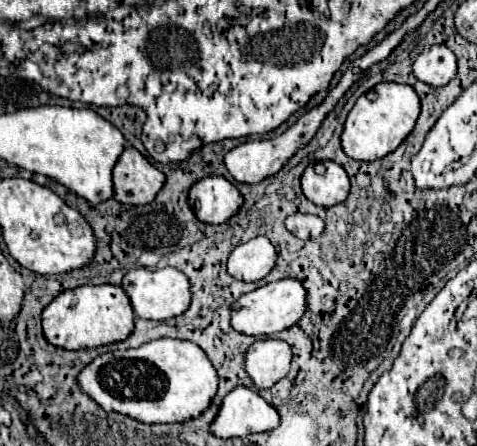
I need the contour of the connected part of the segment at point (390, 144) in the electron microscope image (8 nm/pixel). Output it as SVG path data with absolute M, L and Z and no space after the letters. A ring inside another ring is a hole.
M379 83L373 91L377 93L377 99L369 99L367 95L357 99L355 107L351 109L345 121L345 129L341 135L343 151L357 161L375 161L395 151L413 131L415 121L421 113L419 95L411 85Z

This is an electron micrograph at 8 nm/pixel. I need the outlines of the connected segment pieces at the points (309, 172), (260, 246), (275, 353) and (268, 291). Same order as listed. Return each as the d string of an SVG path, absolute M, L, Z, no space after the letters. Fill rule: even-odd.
M333 161L311 163L301 177L301 187L311 203L331 207L347 199L349 177L345 169Z
M255 237L233 249L227 261L227 271L241 281L259 281L275 265L277 251L267 237Z
M259 339L247 349L245 367L257 389L269 389L289 371L291 345L281 339Z
M281 279L241 295L231 311L231 325L245 335L273 335L293 327L307 309L307 289L299 279Z

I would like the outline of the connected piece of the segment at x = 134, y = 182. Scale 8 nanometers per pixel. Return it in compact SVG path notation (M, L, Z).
M127 147L115 165L115 199L129 205L147 205L165 185L165 175L135 147Z

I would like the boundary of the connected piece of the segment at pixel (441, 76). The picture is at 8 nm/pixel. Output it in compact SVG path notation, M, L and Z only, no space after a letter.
M433 45L415 59L413 73L423 83L445 87L457 75L455 53L443 45Z

